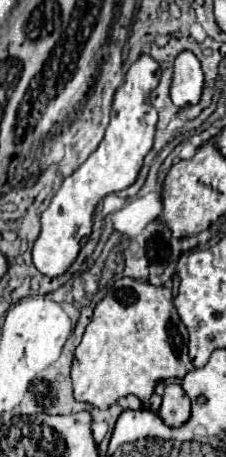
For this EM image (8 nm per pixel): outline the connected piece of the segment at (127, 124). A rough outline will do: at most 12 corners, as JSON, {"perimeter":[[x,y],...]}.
{"perimeter":[[141,55],[105,137],[41,215],[33,263],[63,275],[97,203],[135,183],[153,147],[159,65]]}

